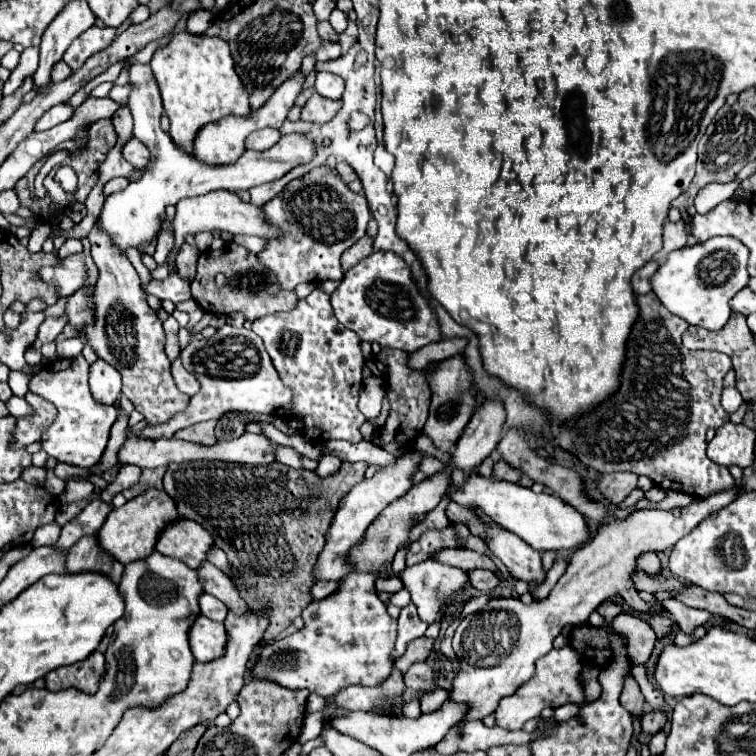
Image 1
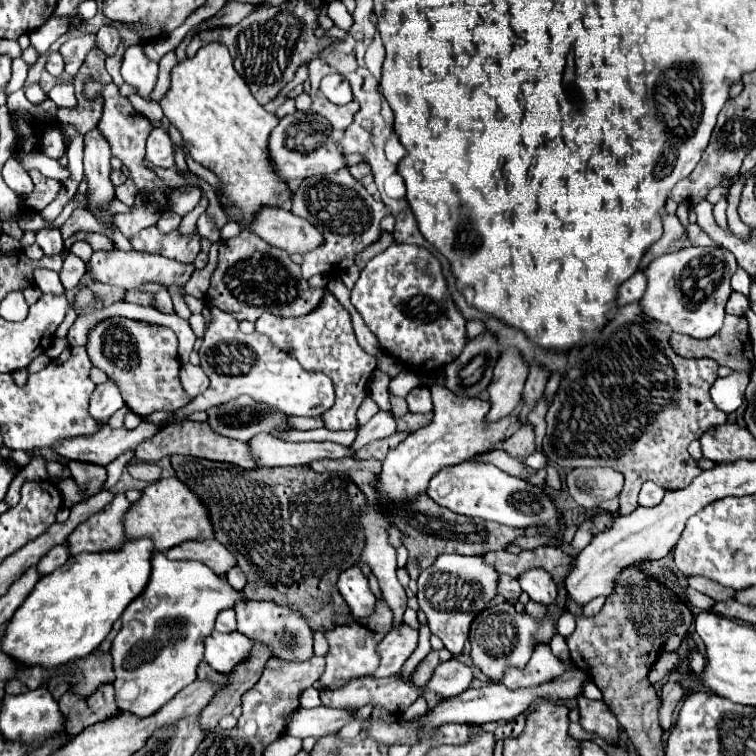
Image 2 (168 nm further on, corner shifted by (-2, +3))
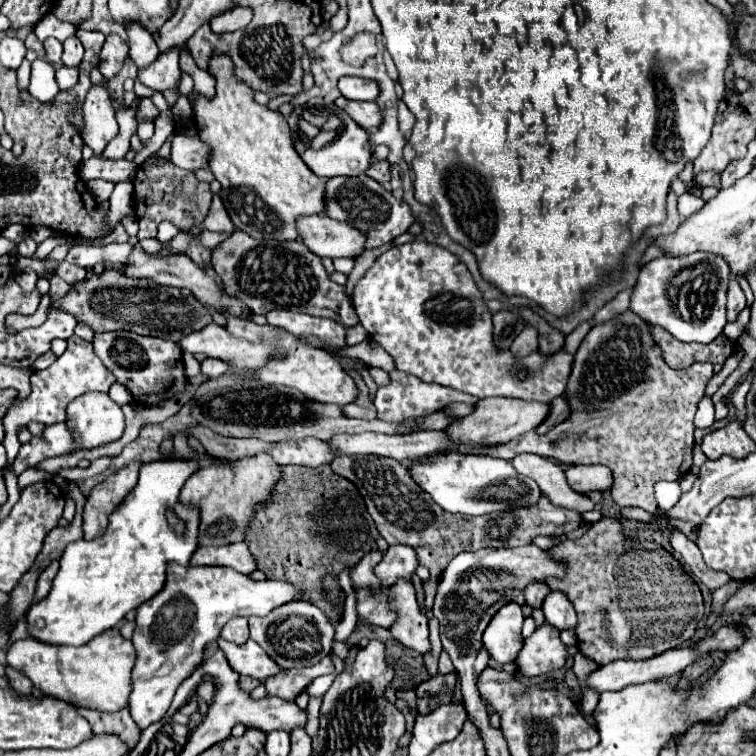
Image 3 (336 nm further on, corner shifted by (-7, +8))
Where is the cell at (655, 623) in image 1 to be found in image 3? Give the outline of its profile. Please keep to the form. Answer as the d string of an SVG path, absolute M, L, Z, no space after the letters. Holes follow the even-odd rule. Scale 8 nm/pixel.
M602 518L590 526L580 540L566 540L548 548L554 560L564 564L566 574L562 578L548 578L550 588L566 592L578 614L578 650L598 666L614 660L648 660L670 648L686 646L704 616L704 602L696 582L682 570L678 560L670 556L660 544L650 540L634 540L620 532L618 518Z

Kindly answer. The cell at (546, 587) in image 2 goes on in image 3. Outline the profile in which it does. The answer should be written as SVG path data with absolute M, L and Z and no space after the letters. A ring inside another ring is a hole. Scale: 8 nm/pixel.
M550 590L546 594L544 604L542 604L542 612L544 612L546 620L552 626L556 626L558 630L566 630L566 628L576 626L576 612L574 612L570 600L566 598L566 594L560 590Z

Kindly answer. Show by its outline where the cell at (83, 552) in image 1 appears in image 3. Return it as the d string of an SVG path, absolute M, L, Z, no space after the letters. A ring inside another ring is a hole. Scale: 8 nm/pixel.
M134 460L92 490L84 506L82 530L86 540L94 540L106 532L110 514L134 490L138 482L138 468L140 468L140 462Z

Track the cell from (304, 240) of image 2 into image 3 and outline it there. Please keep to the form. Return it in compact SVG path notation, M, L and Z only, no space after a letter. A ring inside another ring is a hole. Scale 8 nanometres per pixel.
M298 216L296 230L300 242L320 258L356 258L364 250L364 234L350 228L350 224L340 224L328 216Z

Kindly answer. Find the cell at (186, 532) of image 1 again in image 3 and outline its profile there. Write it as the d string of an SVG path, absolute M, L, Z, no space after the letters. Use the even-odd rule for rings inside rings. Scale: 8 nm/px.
M244 542L226 544L226 546L200 546L190 556L192 566L230 566L242 574L254 572L256 562L248 552Z

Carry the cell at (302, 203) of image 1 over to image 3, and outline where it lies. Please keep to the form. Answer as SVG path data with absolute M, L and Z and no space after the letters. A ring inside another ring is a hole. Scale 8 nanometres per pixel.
M366 174L360 176L334 176L326 180L324 192L324 214L330 218L340 218L340 222L352 224L366 236L364 250L374 250L386 242L392 242L396 236L404 234L408 226L414 222L412 212L404 200L398 200L382 188L376 180L368 178Z

